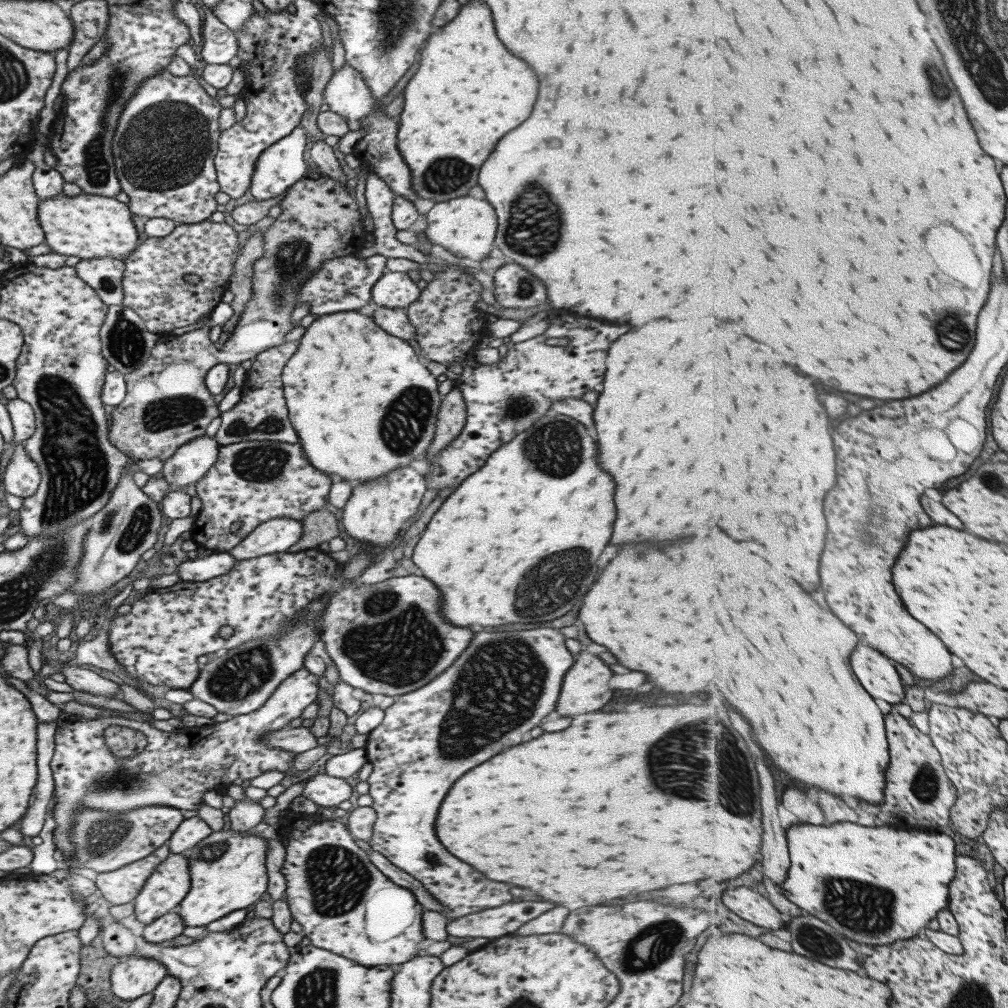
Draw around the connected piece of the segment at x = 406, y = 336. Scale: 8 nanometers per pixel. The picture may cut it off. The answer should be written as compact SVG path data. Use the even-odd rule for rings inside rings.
M378 305L378 309L372 315L374 322L391 336L408 341L415 340L416 328L407 317L405 308L390 308Z

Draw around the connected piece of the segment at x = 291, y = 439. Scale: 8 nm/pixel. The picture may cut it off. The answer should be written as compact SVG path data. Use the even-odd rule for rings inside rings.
M292 342L282 343L264 350L252 359L252 366L247 371L246 382L242 386L240 401L232 409L221 414L222 423L215 435L218 443L231 445L260 440L288 442L288 444L298 442L298 436L290 422L281 379L283 368L296 349L296 344Z

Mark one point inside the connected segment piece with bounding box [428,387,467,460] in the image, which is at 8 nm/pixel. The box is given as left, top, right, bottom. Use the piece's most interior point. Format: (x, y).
(452, 414)

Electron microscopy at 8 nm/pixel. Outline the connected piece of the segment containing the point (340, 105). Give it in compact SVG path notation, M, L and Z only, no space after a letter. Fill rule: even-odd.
M345 63L340 70L333 72L325 87L324 101L332 112L346 118L350 131L358 131L360 119L370 115L375 101L364 83L362 74L350 63Z

